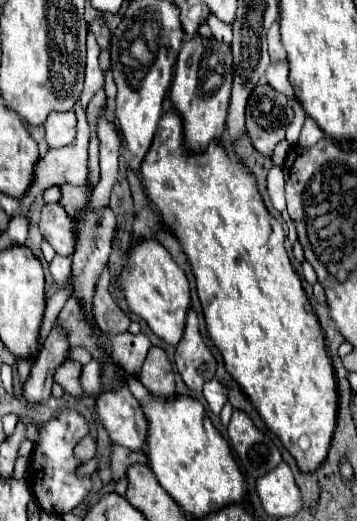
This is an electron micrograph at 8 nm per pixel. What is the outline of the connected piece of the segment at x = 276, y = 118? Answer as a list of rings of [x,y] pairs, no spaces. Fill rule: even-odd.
[[[258,82],[248,98],[246,128],[248,138],[262,156],[272,156],[274,146],[284,140],[292,124],[294,110],[288,106],[284,94],[276,92],[268,82]]]

